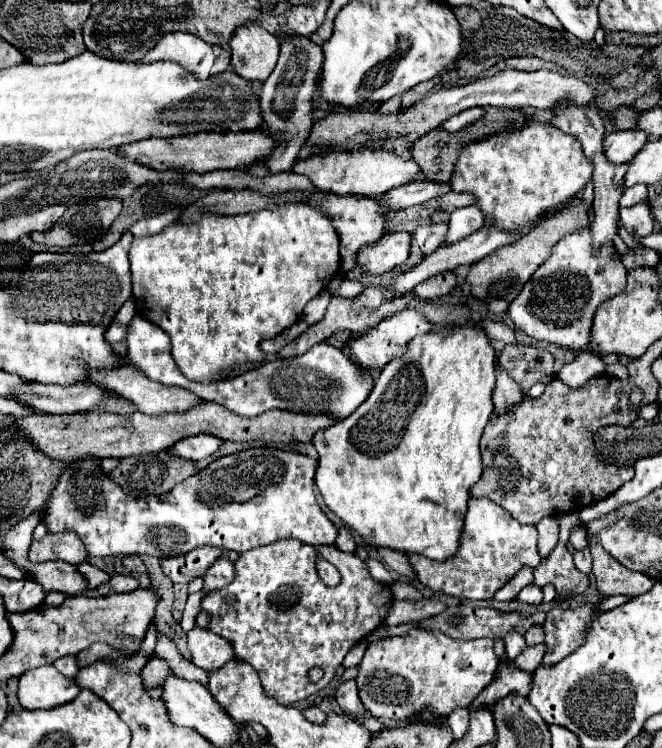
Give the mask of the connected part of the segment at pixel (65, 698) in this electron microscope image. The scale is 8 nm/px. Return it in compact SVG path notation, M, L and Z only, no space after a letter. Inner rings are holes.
M54 665L26 671L18 685L18 699L24 709L52 709L70 703L78 693L76 681L62 675Z

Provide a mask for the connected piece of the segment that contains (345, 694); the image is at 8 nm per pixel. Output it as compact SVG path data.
M354 679L344 681L344 683L336 689L336 703L340 705L340 709L342 709L344 713L350 713L350 715L356 715L356 717L364 717L364 715L366 715L366 709L364 709L364 705L360 703L358 689L356 689L356 681L354 681Z

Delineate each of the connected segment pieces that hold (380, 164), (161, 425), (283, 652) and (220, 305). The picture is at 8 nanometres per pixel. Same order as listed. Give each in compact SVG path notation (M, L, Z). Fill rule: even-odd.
M368 147L350 153L324 153L324 155L310 155L308 159L298 159L292 167L294 173L306 175L316 187L330 193L356 193L356 195L382 195L394 187L410 183L418 177L418 167L412 159L402 159L392 151L370 151Z
M200 403L184 413L162 413L162 415L144 415L140 411L134 411L132 415L118 415L118 413L76 413L76 415L32 415L18 419L14 423L16 429L28 431L32 435L36 447L40 451L48 453L48 457L64 463L72 463L76 459L82 459L84 455L92 455L96 459L104 457L132 457L140 453L158 453L164 449L170 449L176 441L192 435L214 435L224 441L264 441L264 443L308 443L312 441L312 435L322 429L330 427L334 419L328 419L328 415L300 415L300 413L288 413L288 411L266 411L258 417L240 417L228 413L226 407L220 407L216 403Z
M284 539L280 543L256 547L252 551L242 553L234 563L234 581L222 589L206 593L200 603L200 609L210 613L208 629L224 637L232 645L236 659L256 669L266 695L278 701L280 705L292 705L294 701L318 693L332 681L336 669L342 665L342 659L346 657L350 647L356 645L360 639L368 637L372 631L376 631L380 623L384 623L392 601L394 599L390 587L374 581L368 573L366 563L358 555L344 553L334 545L314 547L298 539ZM318 555L336 565L342 575L340 585L326 587L322 583L316 573ZM312 667L318 667L324 673L322 679L316 683L308 679L308 671Z
M280 203L280 205L272 205L268 209L262 209L262 211L230 215L224 219L212 219L212 215L208 215L196 225L184 225L184 223L176 221L176 223L168 225L162 233L144 237L144 239L134 239L134 243L132 243L130 263L132 263L132 287L134 287L136 313L148 321L160 325L168 333L168 337L172 341L172 357L174 357L178 369L184 373L184 377L188 377L192 381L200 381L200 383L210 383L210 381L216 381L216 377L222 371L228 371L230 367L234 367L238 363L246 363L246 361L262 363L264 361L260 343L264 339L276 337L278 333L282 333L284 329L288 329L296 321L300 321L306 303L310 299L314 299L322 289L326 289L330 279L338 273L338 269L340 269L338 249L340 249L340 237L338 237L336 229L332 227L332 221L320 209L304 205L304 203Z

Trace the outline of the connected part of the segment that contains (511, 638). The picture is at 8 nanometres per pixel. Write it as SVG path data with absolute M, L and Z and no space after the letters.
M508 635L508 639L504 639L504 645L506 645L506 657L514 661L526 647L526 641L522 635Z

